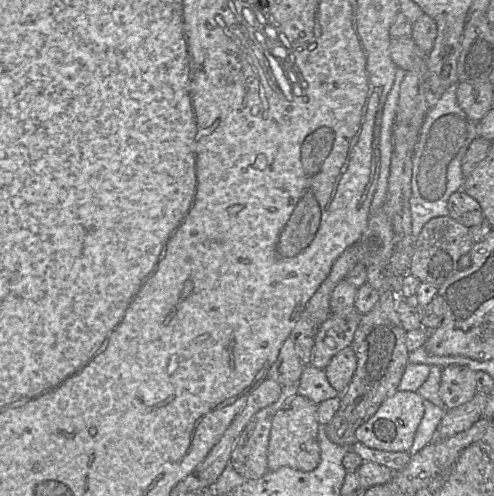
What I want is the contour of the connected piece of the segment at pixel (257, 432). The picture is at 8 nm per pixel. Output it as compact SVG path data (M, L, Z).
M298 383L282 386L279 398L252 417L239 436L230 457L230 464L239 475L253 480L267 473L273 418L297 393Z

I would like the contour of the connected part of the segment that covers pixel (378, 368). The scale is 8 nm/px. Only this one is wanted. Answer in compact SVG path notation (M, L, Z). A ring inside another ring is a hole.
M392 289L380 293L376 305L361 316L351 344L357 357L357 367L342 396L341 405L327 424L329 439L338 445L352 446L357 440L356 429L372 417L380 405L397 390L408 364L406 333L397 312L397 295Z

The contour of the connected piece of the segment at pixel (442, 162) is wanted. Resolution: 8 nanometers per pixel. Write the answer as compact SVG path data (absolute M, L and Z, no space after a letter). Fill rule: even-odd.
M449 87L433 101L421 127L413 153L410 205L414 238L419 236L423 226L430 219L449 215L448 199L454 192L463 188L466 178L462 172L462 159L475 138L477 138L477 123L470 120L459 106L455 87Z

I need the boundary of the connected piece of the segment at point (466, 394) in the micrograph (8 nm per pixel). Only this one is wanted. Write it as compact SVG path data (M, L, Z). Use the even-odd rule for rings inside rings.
M449 365L442 369L439 394L445 409L468 402L476 393L476 371L463 365Z

